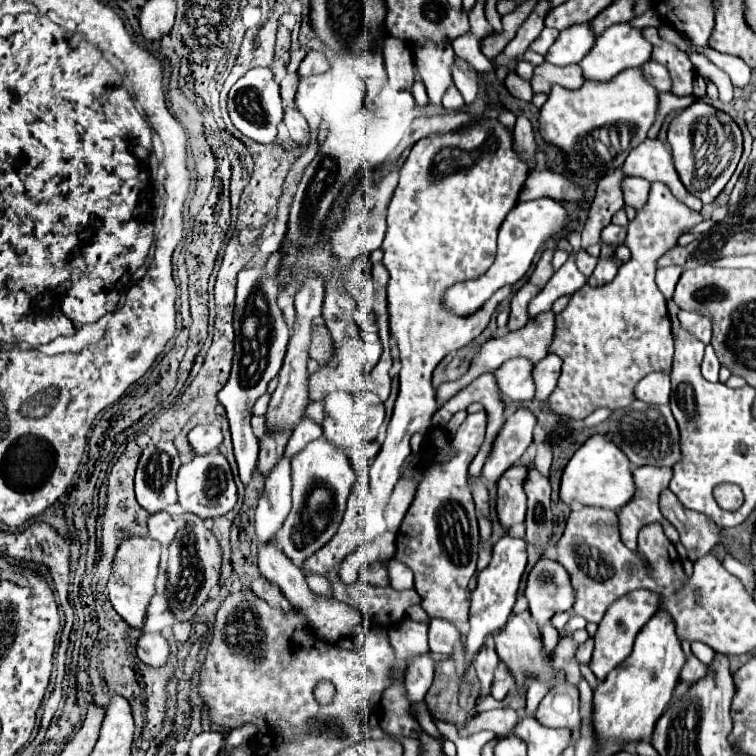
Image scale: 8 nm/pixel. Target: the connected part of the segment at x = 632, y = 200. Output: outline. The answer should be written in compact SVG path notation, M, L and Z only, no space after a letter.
M626 177L622 181L624 201L626 201L626 205L630 205L634 209L642 207L642 201L646 201L646 197L648 197L648 189L650 189L650 183L640 177Z

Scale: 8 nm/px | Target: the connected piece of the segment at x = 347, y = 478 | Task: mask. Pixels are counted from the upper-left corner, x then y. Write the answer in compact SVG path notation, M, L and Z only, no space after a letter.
M324 437L312 441L310 445L306 445L306 449L302 449L302 453L298 453L298 457L294 457L292 511L276 537L276 545L294 565L302 565L304 559L308 559L312 553L316 553L324 543L328 543L334 537L342 521L346 499L350 495L354 481L356 477L354 471L350 469L348 457L340 449L330 445Z

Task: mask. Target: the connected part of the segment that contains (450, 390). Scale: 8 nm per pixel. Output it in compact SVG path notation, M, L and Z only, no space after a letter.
M544 311L544 313L536 315L536 317L534 317L526 327L522 327L522 329L510 331L510 333L504 335L504 337L488 339L488 341L480 347L478 355L472 359L472 365L470 365L470 369L468 369L466 375L462 375L460 379L448 381L448 383L444 383L444 385L438 387L438 391L436 391L438 407L442 407L450 397L454 397L460 389L464 389L464 387L466 387L468 383L472 383L476 377L480 377L480 375L484 375L484 373L496 371L504 361L508 361L508 359L512 359L512 357L528 357L528 359L534 361L534 363L542 361L542 359L548 355L548 349L550 349L550 345L552 345L554 335L556 335L556 313L554 313L554 311Z

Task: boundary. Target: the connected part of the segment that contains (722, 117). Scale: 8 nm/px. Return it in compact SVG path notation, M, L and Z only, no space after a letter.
M694 101L672 119L668 127L668 143L672 147L680 181L692 195L700 197L702 203L712 203L718 197L742 157L742 131L736 121L704 101Z

